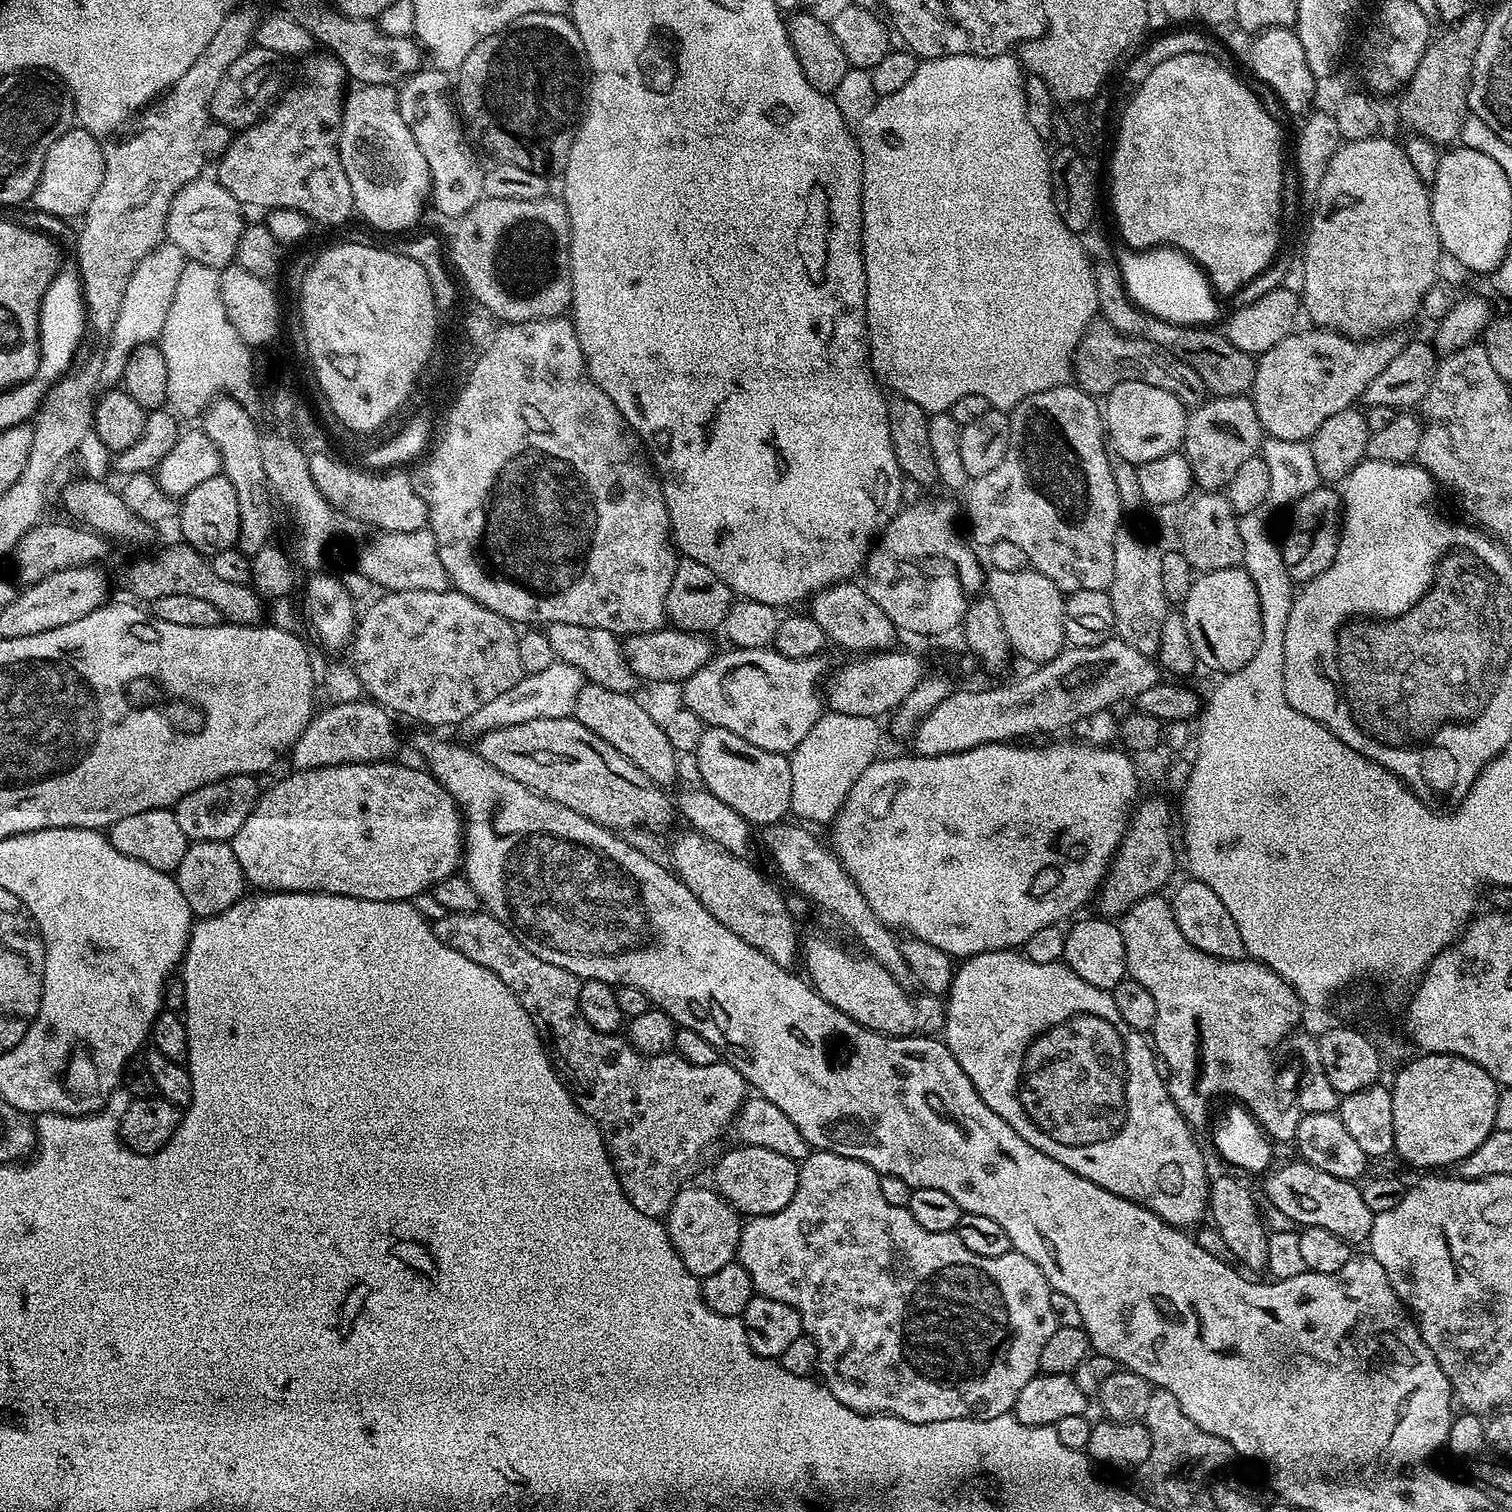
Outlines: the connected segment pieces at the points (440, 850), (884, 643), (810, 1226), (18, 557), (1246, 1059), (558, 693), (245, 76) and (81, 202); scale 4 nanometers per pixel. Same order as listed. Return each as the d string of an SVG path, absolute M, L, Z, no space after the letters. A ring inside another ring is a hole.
M391 759L379 760L377 764L339 764L333 768L306 768L293 771L293 776L280 780L272 789L265 791L257 800L254 810L242 822L242 830L234 834L230 841L234 850L234 858L238 858L238 866L242 866L245 881L252 884L253 889L266 892L325 892L350 898L366 898L367 900L407 900L419 892L427 893L440 880L457 875L464 854L464 825L462 813L454 802L454 798L438 783L432 773L423 767L411 768L408 764L392 764Z
M845 582L834 584L830 588L825 588L822 592L817 592L811 597L810 614L818 626L827 634L829 641L840 648L849 648L852 654L868 654L873 650L888 650L898 635L898 629L893 624L892 619L870 598L867 587L863 583Z
M812 1150L809 1151L808 1157L799 1165L799 1170L798 1190L794 1190L794 1198L786 1207L774 1214L753 1216L743 1221L740 1229L738 1250L736 1251L736 1260L746 1270L746 1274L750 1274L750 1282L755 1295L774 1298L774 1302L786 1302L786 1306L798 1310L800 1321L804 1327L803 1335L810 1337L814 1342L814 1346L818 1346L818 1362L820 1363L818 1376L830 1390L830 1394L834 1394L834 1398L838 1398L838 1402L842 1402L842 1406L846 1406L855 1412L860 1412L864 1416L893 1416L894 1418L902 1418L906 1422L914 1422L915 1424L946 1422L947 1420L966 1418L967 1416L972 1420L985 1420L986 1418L998 1418L999 1416L1009 1415L1015 1409L1018 1402L1018 1394L1026 1387L1026 1382L1030 1382L1030 1378L1034 1378L1040 1372L1040 1360L1044 1357L1046 1342L1049 1340L1050 1334L1054 1334L1054 1330L1058 1326L1054 1318L1054 1310L1050 1310L1052 1288L1046 1282L1042 1270L1038 1270L1038 1266L1034 1266L1034 1262L1030 1262L1030 1258L1026 1258L1021 1252L1013 1250L1002 1254L998 1258L982 1258L982 1254L974 1254L974 1250L966 1250L966 1246L962 1246L962 1238L958 1238L955 1231L935 1232L934 1230L925 1230L924 1227L918 1226L918 1222L914 1222L914 1214L910 1214L910 1210L907 1207L890 1206L890 1202L886 1202L885 1196L882 1195L882 1186L880 1185L881 1173L875 1172L870 1166L866 1166L866 1162L855 1160L854 1158L846 1158L842 1154Z
M41 522L32 527L28 533L21 538L12 553L11 563L16 563L15 579L21 585L27 586L36 584L42 578L54 574L58 570L74 568L78 564L95 564L101 563L100 559L108 552L110 547L109 541L93 530L84 526L77 526L75 523L70 524L47 524Z
M1157 894L1139 900L1124 913L1119 926L1126 946L1127 975L1150 990L1150 998L1154 998L1158 1010L1150 1040L1155 1055L1166 1069L1168 1093L1174 1106L1178 1106L1193 1129L1200 1130L1208 1120L1213 1096L1233 1096L1231 1099L1247 1108L1273 1141L1295 1141L1300 1116L1295 1111L1284 1112L1276 1097L1276 1084L1272 1081L1272 1051L1279 1044L1283 1045L1299 1025L1296 1023L1300 1020L1302 1005L1298 994L1259 960L1220 960L1186 942L1182 930L1178 930L1171 903L1162 897Z
M552 663L546 670L538 673L530 673L520 677L520 681L506 694L498 694L498 698L486 702L470 718L466 718L458 726L459 731L464 731L466 735L479 738L490 730L498 730L506 726L518 726L522 722L534 722L542 718L566 718L572 716L576 710L576 699L584 689L585 679L583 674L574 666Z
M249 47L247 52L243 52L228 67L226 74L222 74L222 82L218 82L210 98L209 117L215 123L225 124L227 128L233 130L243 130L251 124L257 124L261 116L276 103L286 87L283 62L285 63L274 50Z
M74 126L50 150L40 171L40 181L32 191L31 207L48 216L83 217L104 177L104 144L85 128Z

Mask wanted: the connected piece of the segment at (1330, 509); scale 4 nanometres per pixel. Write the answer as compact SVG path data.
M1321 486L1306 494L1291 505L1292 517L1288 520L1288 533L1283 533L1280 553L1286 566L1286 574L1297 585L1318 578L1334 562L1340 549L1340 530L1342 527L1342 496L1332 486Z

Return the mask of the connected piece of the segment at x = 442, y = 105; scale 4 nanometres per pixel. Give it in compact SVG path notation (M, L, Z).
M424 66L407 77L398 91L402 118L406 118L406 126L410 126L410 134L414 134L414 142L418 142L418 150L422 150L426 166L430 168L430 204L432 200L433 206L444 216L459 218L465 216L484 196L484 168L472 153L473 145L462 127L453 101L449 99L450 80L444 76L447 75L443 71Z

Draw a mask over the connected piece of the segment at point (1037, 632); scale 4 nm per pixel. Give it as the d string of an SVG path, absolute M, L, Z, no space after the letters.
M992 568L986 576L986 594L994 598L998 610L1002 613L1002 626L1006 626L1008 647L1024 660L1029 660L1029 665L1039 666L1050 662L1056 655L1064 651L1066 641L1064 636L1065 619L1065 593L1046 574L1035 570L998 570Z

